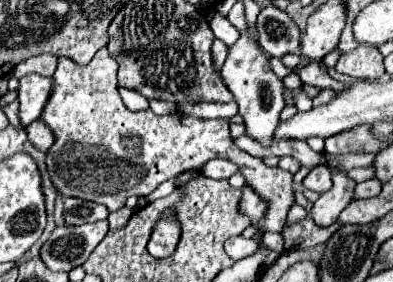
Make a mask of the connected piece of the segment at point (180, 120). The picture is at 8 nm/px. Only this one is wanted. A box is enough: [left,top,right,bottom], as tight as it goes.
[40,48,294,230]

